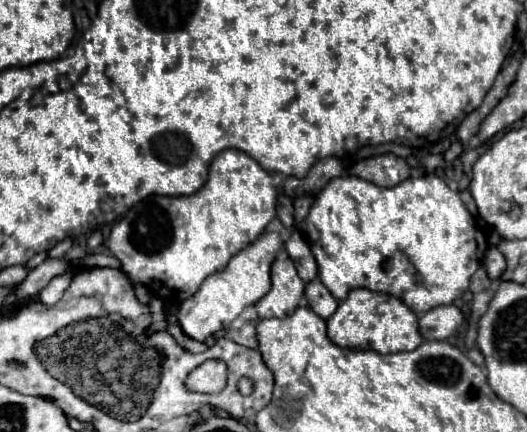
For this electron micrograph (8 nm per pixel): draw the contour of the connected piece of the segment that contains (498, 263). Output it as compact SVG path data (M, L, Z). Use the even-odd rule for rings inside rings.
M489 246L487 252L485 252L483 266L485 266L489 278L491 280L497 280L497 278L501 278L503 270L505 270L505 258L503 258L503 254L495 246Z

